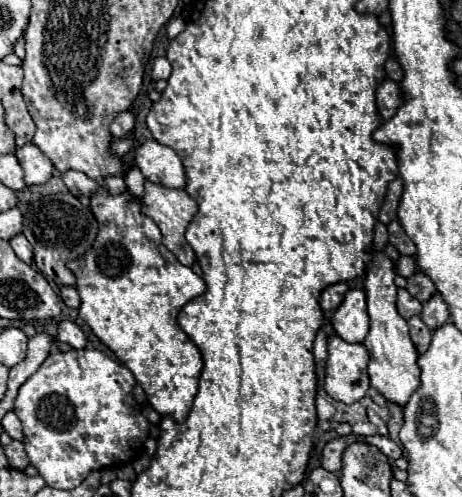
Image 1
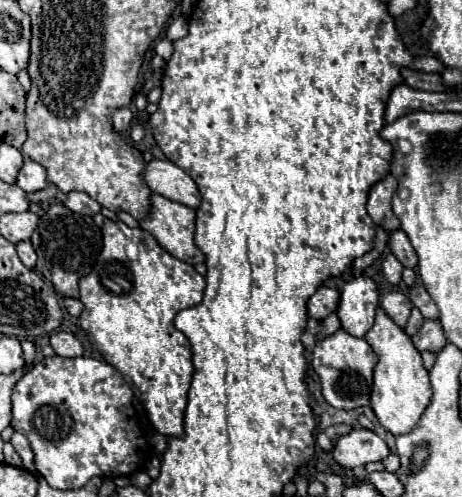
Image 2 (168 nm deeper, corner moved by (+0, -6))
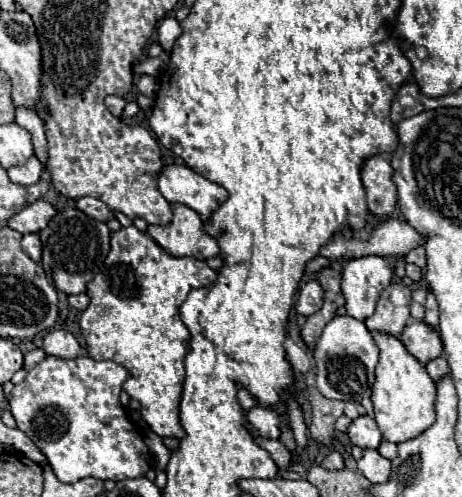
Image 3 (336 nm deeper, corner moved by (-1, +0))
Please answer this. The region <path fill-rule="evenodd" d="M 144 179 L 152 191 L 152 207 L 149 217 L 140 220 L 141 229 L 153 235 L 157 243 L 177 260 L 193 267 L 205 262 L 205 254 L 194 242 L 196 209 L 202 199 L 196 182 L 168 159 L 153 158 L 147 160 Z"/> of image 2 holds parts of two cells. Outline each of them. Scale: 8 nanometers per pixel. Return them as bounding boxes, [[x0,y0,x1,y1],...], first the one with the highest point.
[[144,159,202,209],[140,193,205,267]]

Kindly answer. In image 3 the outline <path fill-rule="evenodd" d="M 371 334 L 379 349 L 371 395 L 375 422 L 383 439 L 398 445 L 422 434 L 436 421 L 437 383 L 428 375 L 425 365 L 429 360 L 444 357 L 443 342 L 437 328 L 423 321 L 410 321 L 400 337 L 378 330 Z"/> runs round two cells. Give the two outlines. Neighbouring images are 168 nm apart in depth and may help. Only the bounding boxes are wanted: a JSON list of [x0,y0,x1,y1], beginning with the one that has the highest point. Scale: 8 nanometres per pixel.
[[399,321,445,365],[371,330,437,445]]

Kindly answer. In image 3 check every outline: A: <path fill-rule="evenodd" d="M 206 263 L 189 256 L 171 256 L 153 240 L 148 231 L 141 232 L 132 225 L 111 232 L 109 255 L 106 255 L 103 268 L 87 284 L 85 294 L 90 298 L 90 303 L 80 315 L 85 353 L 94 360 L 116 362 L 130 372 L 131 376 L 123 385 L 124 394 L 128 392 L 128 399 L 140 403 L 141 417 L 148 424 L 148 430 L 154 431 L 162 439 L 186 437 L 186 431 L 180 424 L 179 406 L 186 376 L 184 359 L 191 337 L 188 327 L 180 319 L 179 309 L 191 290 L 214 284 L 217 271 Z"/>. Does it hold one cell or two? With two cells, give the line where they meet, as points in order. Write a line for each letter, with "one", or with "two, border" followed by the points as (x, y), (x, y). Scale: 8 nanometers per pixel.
A: one

